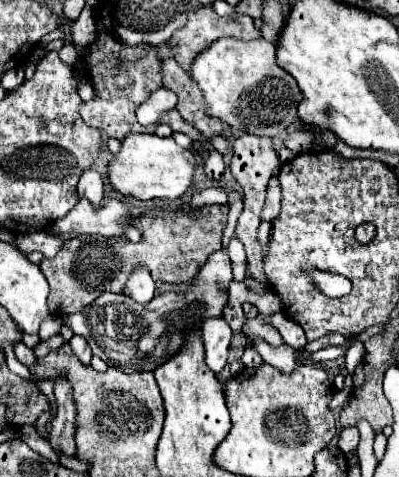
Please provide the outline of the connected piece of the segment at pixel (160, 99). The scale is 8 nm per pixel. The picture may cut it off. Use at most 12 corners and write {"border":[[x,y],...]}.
{"border":[[155,90],[139,108],[141,126],[157,124],[177,106],[177,94]]}

